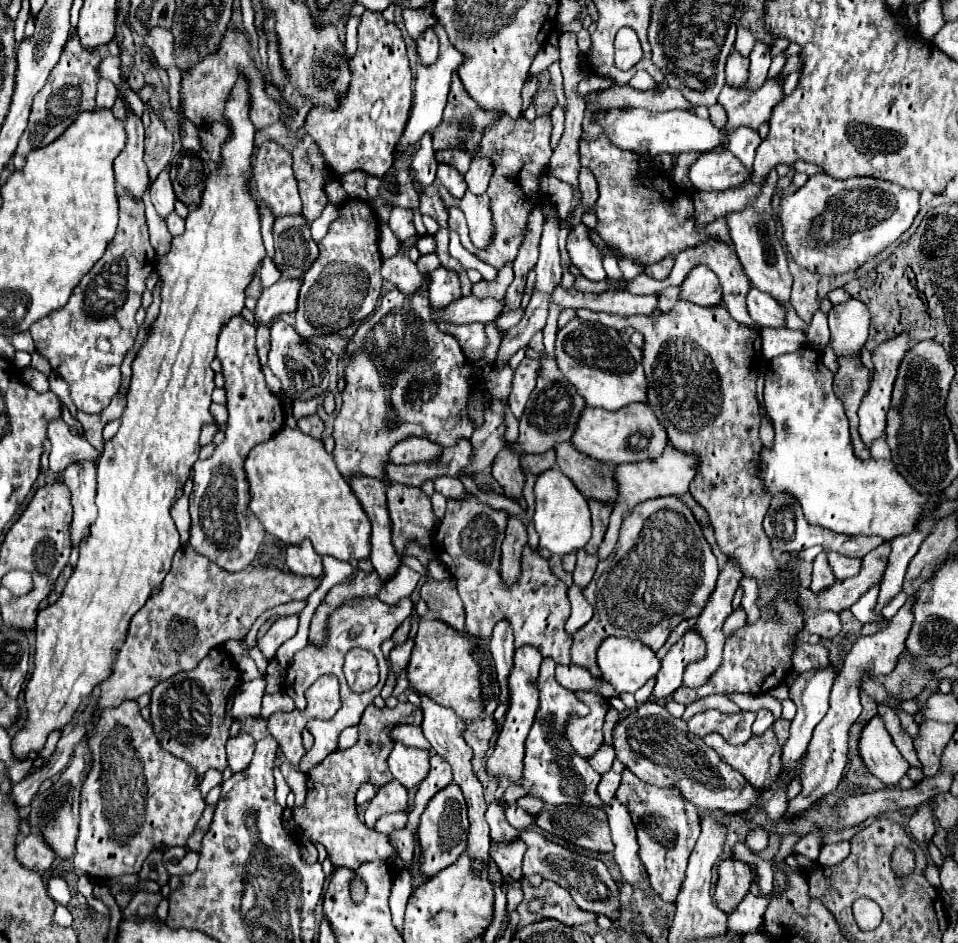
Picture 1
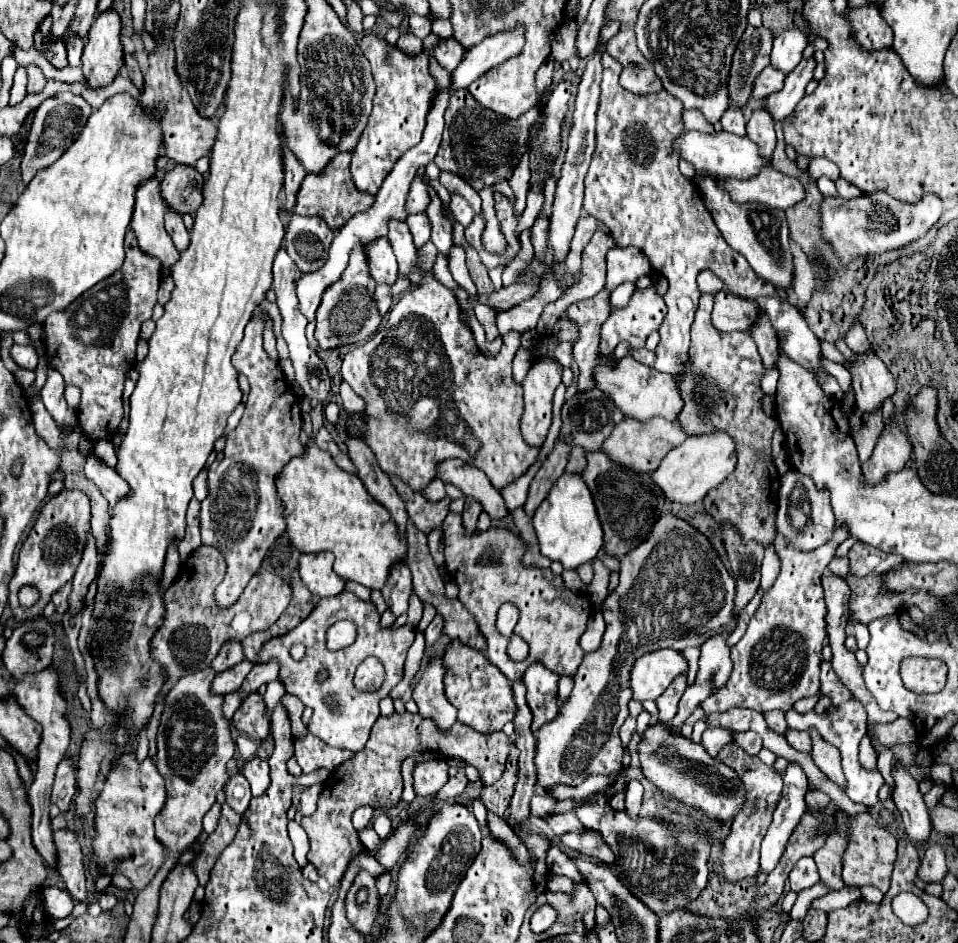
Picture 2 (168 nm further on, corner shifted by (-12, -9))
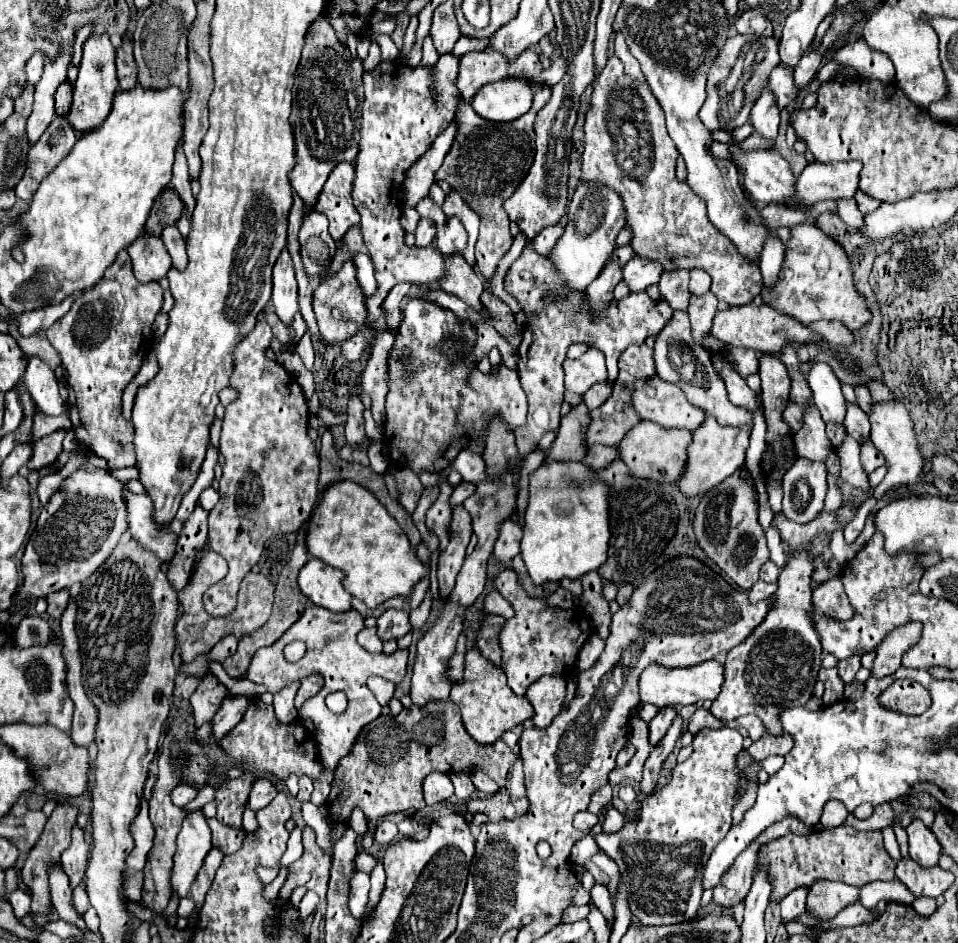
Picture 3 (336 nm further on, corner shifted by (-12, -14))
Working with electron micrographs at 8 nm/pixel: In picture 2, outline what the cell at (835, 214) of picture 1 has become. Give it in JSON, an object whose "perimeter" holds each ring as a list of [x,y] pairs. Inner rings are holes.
{"perimeter":[[[886,191],[860,195],[856,199],[824,195],[820,203],[820,231],[822,239],[830,243],[840,263],[848,265],[860,257],[906,247],[908,243],[924,237],[924,233],[940,219],[940,215],[942,201],[936,195],[926,195],[918,203],[904,203]]]}

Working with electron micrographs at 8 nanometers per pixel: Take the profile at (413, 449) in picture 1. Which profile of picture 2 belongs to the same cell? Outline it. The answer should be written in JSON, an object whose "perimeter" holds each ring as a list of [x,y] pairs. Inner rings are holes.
{"perimeter":[[[448,459],[436,465],[436,477],[458,487],[464,495],[478,499],[492,519],[500,519],[508,513],[502,495],[492,487],[492,483],[488,483],[488,477],[480,469],[460,459]]]}

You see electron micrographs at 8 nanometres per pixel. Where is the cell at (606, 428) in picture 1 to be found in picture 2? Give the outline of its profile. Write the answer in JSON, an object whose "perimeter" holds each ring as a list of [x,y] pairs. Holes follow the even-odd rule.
{"perimeter":[[[652,417],[646,423],[640,423],[636,419],[622,419],[614,429],[612,435],[608,435],[608,439],[602,443],[602,451],[614,461],[620,463],[624,467],[632,467],[632,471],[644,471],[644,473],[652,473],[656,471],[656,467],[660,465],[660,461],[666,457],[666,453],[674,447],[678,447],[680,443],[684,443],[686,433],[682,431],[682,427],[676,421],[666,421],[660,417]]]}

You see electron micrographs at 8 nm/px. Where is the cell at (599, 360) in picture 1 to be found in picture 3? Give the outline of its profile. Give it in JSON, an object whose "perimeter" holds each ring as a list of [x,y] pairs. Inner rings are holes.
{"perimeter":[[[658,376],[636,382],[632,404],[642,420],[656,422],[664,428],[686,428],[694,432],[706,420],[702,408],[690,404],[676,384],[668,384]]]}

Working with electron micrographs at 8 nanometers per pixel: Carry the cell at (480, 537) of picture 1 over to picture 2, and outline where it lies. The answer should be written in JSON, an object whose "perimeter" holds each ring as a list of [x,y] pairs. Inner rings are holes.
{"perimeter":[[[448,513],[442,523],[442,531],[446,545],[446,569],[450,575],[454,575],[458,583],[458,599],[476,617],[480,633],[488,643],[488,661],[494,663],[510,681],[520,679],[526,667],[534,661],[544,663],[544,667],[558,675],[576,675],[576,669],[584,657],[584,651],[580,647],[580,635],[586,631],[586,621],[592,613],[590,599],[570,591],[564,586],[561,575],[554,575],[552,569],[540,569],[536,565],[524,567],[522,557],[528,545],[518,533],[512,533],[510,529],[492,527],[488,531],[474,531],[472,535],[464,535],[464,525],[460,523],[460,517],[456,513]],[[502,603],[512,603],[520,611],[520,621],[514,629],[514,635],[522,637],[530,647],[530,653],[524,661],[512,661],[508,657],[510,639],[502,637],[496,631],[496,611]]]}

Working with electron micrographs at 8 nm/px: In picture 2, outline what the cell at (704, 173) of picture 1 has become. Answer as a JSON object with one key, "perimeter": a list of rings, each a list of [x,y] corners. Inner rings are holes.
{"perimeter":[[[770,165],[762,167],[758,175],[748,179],[724,177],[724,189],[736,203],[764,203],[768,207],[788,209],[804,197],[800,181],[782,175]]]}

